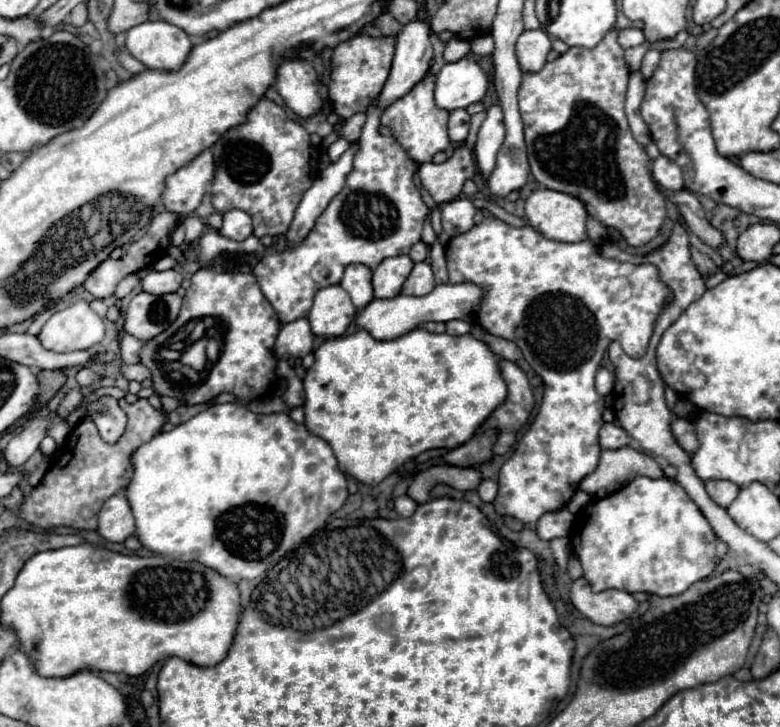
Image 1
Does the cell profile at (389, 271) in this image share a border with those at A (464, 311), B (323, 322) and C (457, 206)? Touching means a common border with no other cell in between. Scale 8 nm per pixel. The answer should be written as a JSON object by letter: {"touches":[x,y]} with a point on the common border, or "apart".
{"A":{"touches":[387,298]},"B":"apart","C":"apart"}

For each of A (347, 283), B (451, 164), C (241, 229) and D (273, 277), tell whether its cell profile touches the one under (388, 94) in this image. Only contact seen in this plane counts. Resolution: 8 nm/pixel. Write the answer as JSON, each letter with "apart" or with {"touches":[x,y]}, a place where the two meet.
{"A":"apart","B":"apart","C":"apart","D":{"touches":[377,106]}}

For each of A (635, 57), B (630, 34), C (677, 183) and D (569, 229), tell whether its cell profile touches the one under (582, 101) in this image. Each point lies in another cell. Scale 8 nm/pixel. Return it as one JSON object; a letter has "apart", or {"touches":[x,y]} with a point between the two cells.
{"A":{"touches":[625,61]},"B":{"touches":[618,41]},"C":{"touches":[652,175]},"D":{"touches":[567,194]}}

